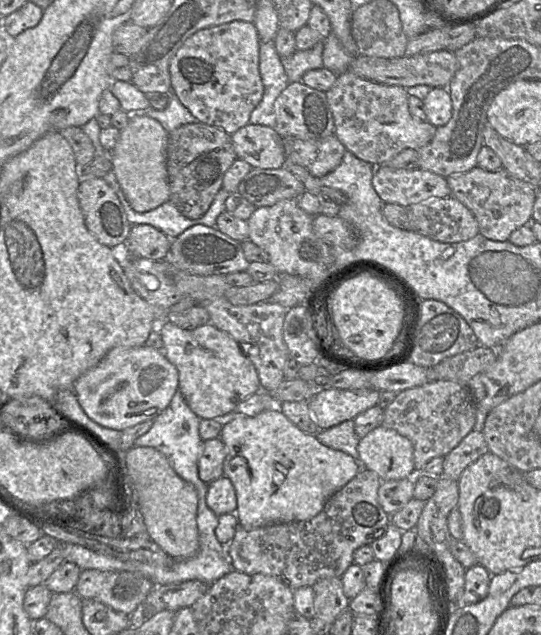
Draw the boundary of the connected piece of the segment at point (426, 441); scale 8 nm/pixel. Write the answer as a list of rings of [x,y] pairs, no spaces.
[[[436,380],[397,393],[384,409],[381,425],[396,430],[412,442],[414,467],[422,472],[432,458],[445,457],[473,430],[476,412],[467,384]]]

